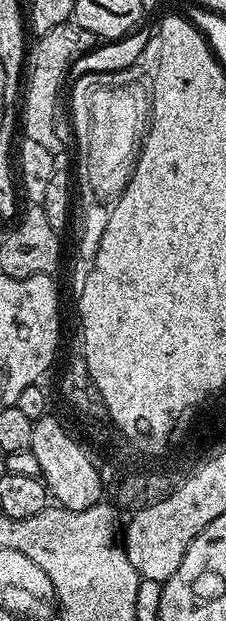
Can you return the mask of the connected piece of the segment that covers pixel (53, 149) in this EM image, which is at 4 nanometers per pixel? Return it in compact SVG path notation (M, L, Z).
M75 22L58 24L58 28L50 28L50 32L39 35L36 43L26 50L26 61L22 75L22 134L24 138L42 144L51 154L63 155L64 141L70 138L70 118L66 113L64 81L72 70L72 65L83 54L92 50L98 40L86 28L78 28Z

